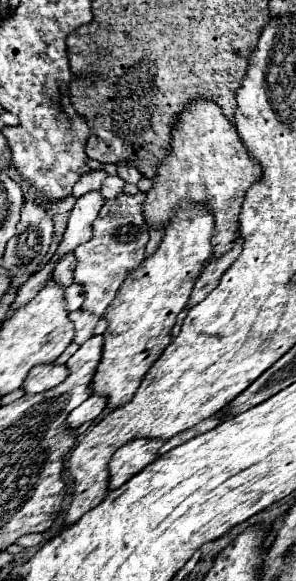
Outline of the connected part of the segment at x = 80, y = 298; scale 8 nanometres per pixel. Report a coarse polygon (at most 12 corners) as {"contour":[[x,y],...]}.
{"contour":[[72,282],[66,288],[68,310],[80,310],[84,288]]}

